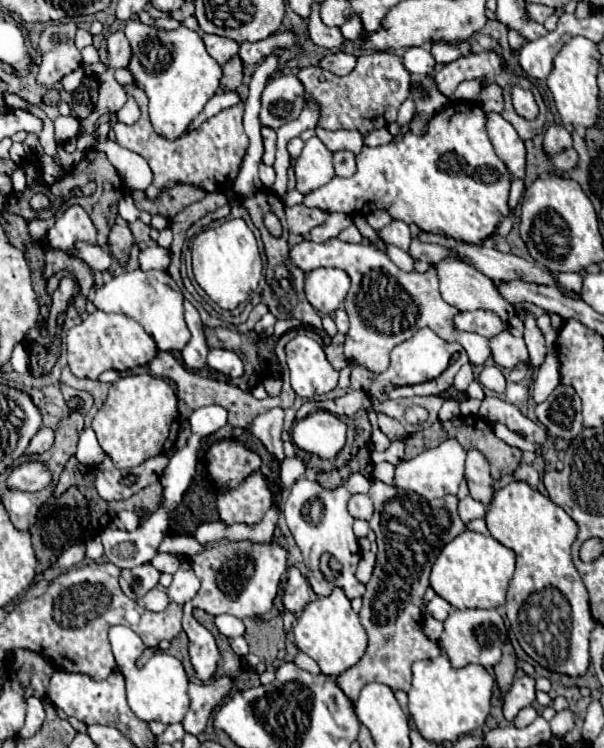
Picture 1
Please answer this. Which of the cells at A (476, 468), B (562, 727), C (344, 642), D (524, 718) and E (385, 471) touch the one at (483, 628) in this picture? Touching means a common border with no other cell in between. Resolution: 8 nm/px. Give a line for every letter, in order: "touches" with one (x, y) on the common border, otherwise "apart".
A: apart
B: apart
C: apart
D: apart
E: apart

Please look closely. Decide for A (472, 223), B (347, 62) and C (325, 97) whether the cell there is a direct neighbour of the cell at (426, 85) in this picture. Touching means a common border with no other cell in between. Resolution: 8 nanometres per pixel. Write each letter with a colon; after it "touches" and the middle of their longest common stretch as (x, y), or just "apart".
A: touches (428, 120)
B: apart
C: touches (410, 85)

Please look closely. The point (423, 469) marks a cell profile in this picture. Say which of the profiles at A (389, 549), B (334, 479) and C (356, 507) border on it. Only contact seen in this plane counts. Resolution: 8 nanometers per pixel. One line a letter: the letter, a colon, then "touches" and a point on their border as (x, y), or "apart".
A: touches (423, 495)
B: apart
C: apart

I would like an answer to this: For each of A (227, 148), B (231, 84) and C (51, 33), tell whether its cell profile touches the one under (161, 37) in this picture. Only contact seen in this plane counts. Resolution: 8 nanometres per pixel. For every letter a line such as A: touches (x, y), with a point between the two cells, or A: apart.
A: touches (152, 123)
B: touches (221, 78)
C: apart

